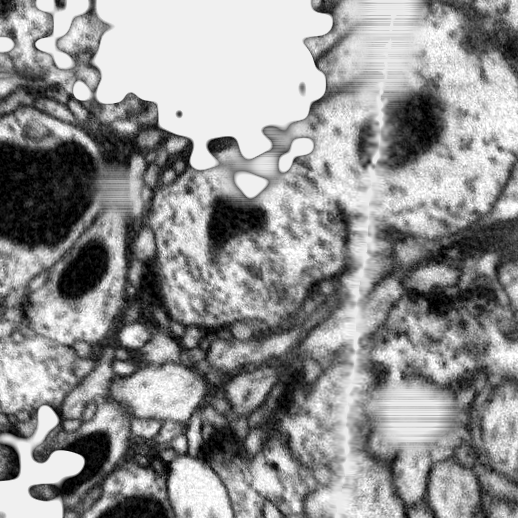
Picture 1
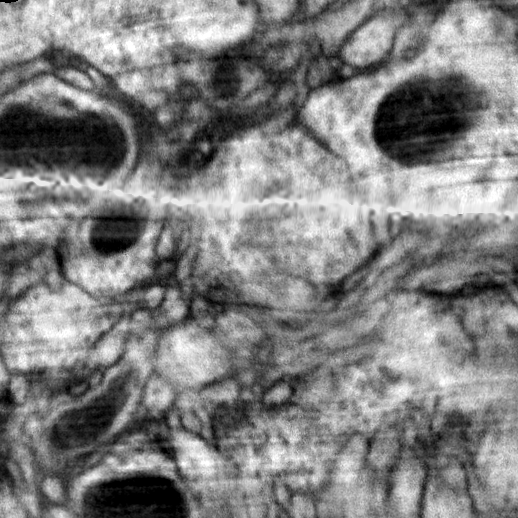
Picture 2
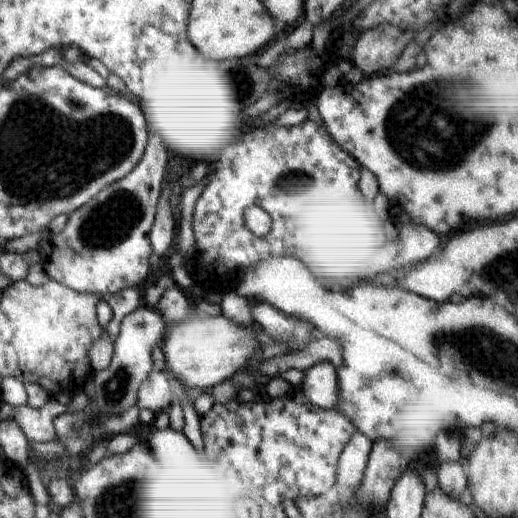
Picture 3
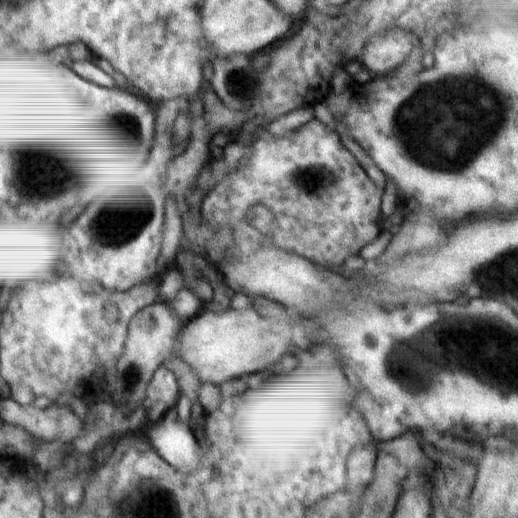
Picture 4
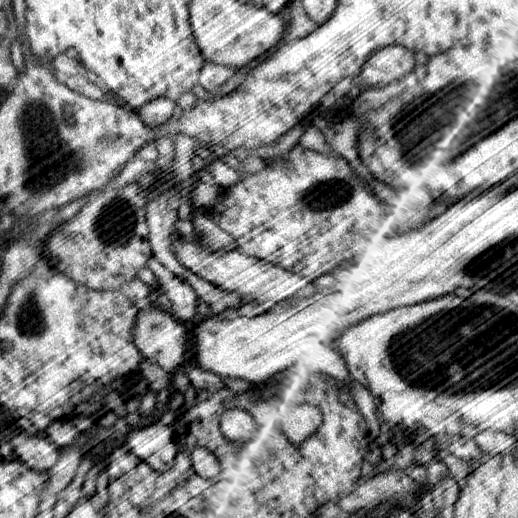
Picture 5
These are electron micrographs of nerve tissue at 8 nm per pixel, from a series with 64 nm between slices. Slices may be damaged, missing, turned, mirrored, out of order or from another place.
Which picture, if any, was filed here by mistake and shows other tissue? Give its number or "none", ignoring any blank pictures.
none

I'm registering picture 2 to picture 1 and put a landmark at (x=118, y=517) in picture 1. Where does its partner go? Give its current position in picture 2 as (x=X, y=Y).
(x=114, y=490)

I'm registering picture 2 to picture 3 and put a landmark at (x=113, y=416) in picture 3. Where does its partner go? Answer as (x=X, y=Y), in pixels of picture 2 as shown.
(x=120, y=413)

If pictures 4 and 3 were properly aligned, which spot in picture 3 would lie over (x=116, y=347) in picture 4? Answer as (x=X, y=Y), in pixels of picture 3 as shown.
(x=109, y=347)

